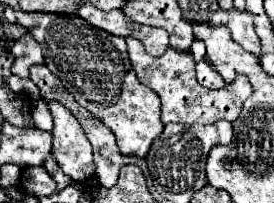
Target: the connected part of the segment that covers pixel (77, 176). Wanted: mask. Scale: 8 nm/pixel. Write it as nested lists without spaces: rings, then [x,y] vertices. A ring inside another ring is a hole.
[[[46,100],[50,114],[54,118],[54,146],[52,156],[62,168],[64,174],[68,174],[74,182],[86,182],[94,176],[94,152],[92,144],[88,142],[86,134],[82,132],[82,126],[72,116],[70,110],[66,110],[56,100]]]

